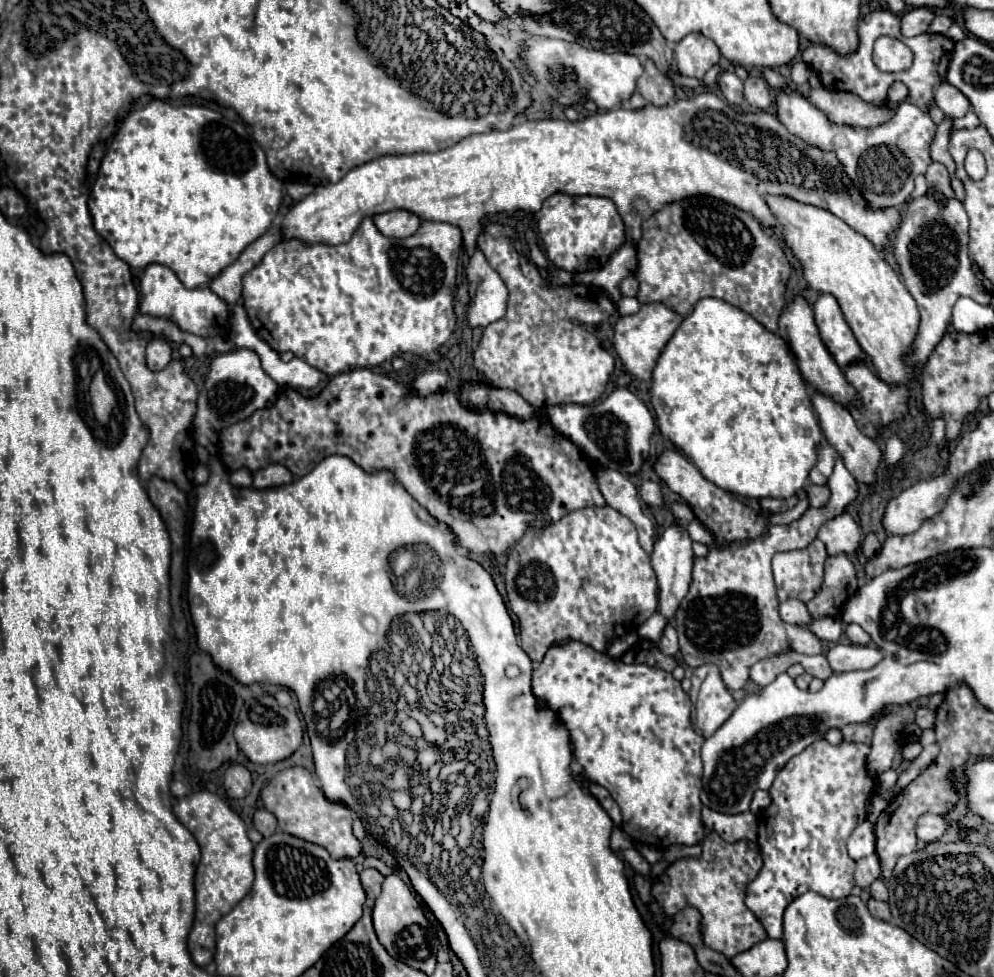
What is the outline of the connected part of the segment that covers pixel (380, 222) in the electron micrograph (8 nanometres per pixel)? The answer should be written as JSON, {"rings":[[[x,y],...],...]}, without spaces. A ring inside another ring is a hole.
{"rings":[[[403,209],[375,215],[373,221],[375,221],[375,227],[387,237],[409,237],[421,225],[421,219],[417,215]]]}

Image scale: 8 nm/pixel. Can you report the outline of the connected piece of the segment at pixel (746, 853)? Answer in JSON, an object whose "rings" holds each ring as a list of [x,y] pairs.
{"rings":[[[709,833],[701,841],[701,847],[703,847],[701,857],[677,859],[675,863],[671,863],[665,869],[665,873],[661,877],[655,879],[655,883],[653,883],[653,897],[665,909],[667,915],[669,915],[669,909],[683,909],[685,905],[695,907],[701,913],[701,933],[703,933],[705,945],[713,947],[715,951],[721,951],[721,955],[731,959],[733,955],[739,955],[739,953],[747,951],[749,947],[753,947],[755,943],[761,943],[761,941],[767,939],[767,933],[765,933],[763,925],[757,921],[757,917],[745,905],[745,889],[757,877],[763,861],[761,861],[759,851],[755,847],[751,847],[747,841],[727,843],[717,833]]]}

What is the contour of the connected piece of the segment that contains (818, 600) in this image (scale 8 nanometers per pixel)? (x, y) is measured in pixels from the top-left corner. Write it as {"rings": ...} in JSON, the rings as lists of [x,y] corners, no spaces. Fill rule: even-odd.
{"rings":[[[847,555],[827,557],[825,561],[825,581],[821,591],[807,603],[807,609],[815,617],[833,617],[841,611],[841,605],[857,591],[855,567]]]}

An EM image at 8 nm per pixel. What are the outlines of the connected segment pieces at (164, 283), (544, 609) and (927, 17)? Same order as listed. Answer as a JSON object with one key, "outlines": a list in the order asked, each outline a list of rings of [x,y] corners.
{"outlines":[[[[149,265],[139,279],[139,311],[157,317],[171,317],[183,331],[199,337],[229,337],[229,305],[209,287],[187,289],[165,265]]],[[[609,505],[571,511],[557,523],[549,523],[541,529],[529,527],[529,531],[515,543],[515,547],[507,551],[507,565],[503,575],[509,607],[519,619],[521,647],[533,663],[543,659],[547,647],[553,645],[553,641],[565,637],[579,639],[591,645],[595,651],[603,653],[609,639],[623,635],[623,631],[637,629],[657,611],[657,579],[651,569],[649,555],[641,549],[633,523]]],[[[929,7],[911,9],[901,17],[901,33],[905,37],[915,37],[921,33],[927,33],[933,19],[935,19],[935,13]]]]}

